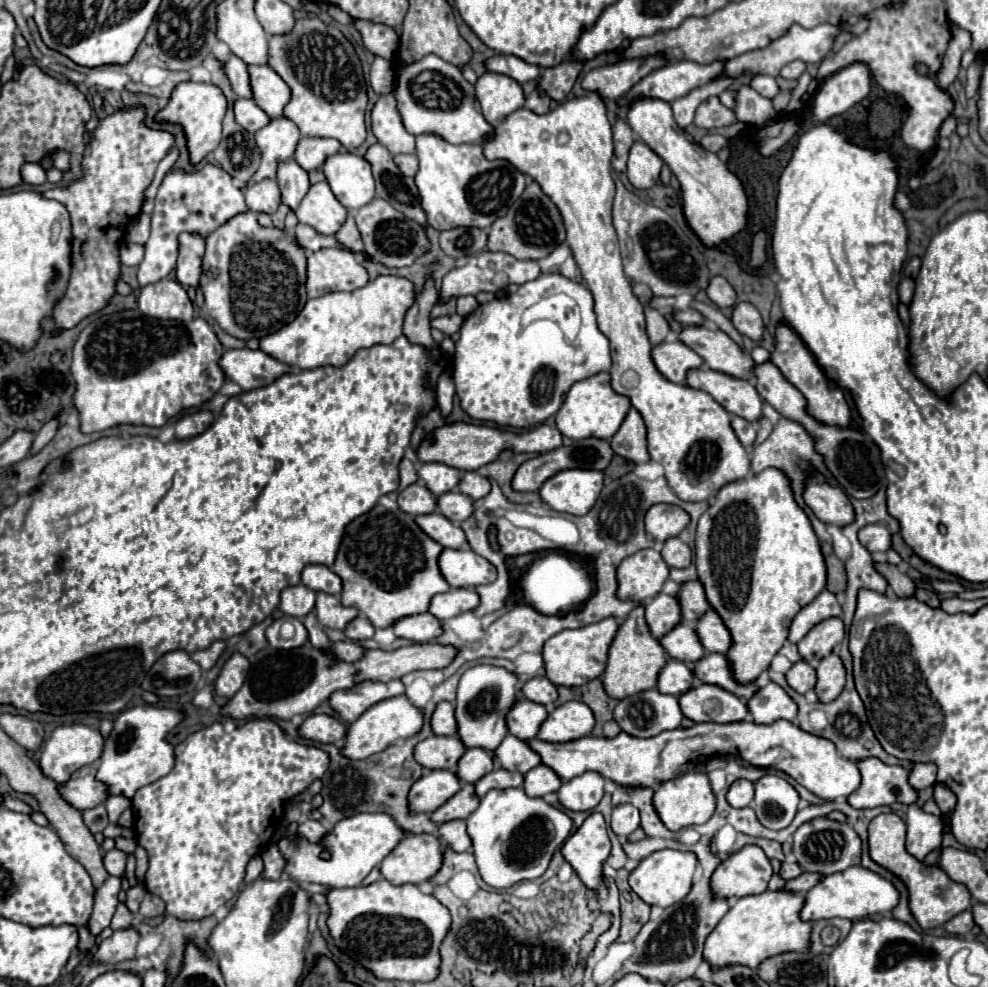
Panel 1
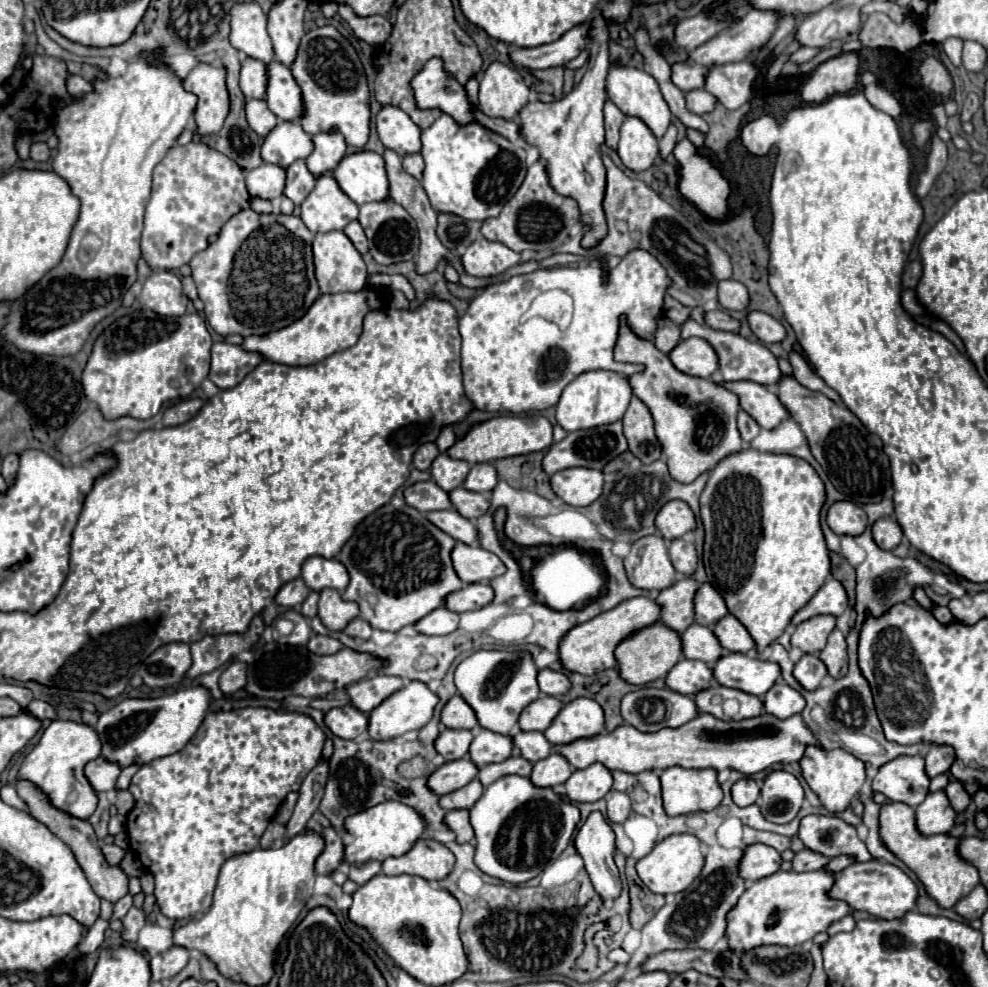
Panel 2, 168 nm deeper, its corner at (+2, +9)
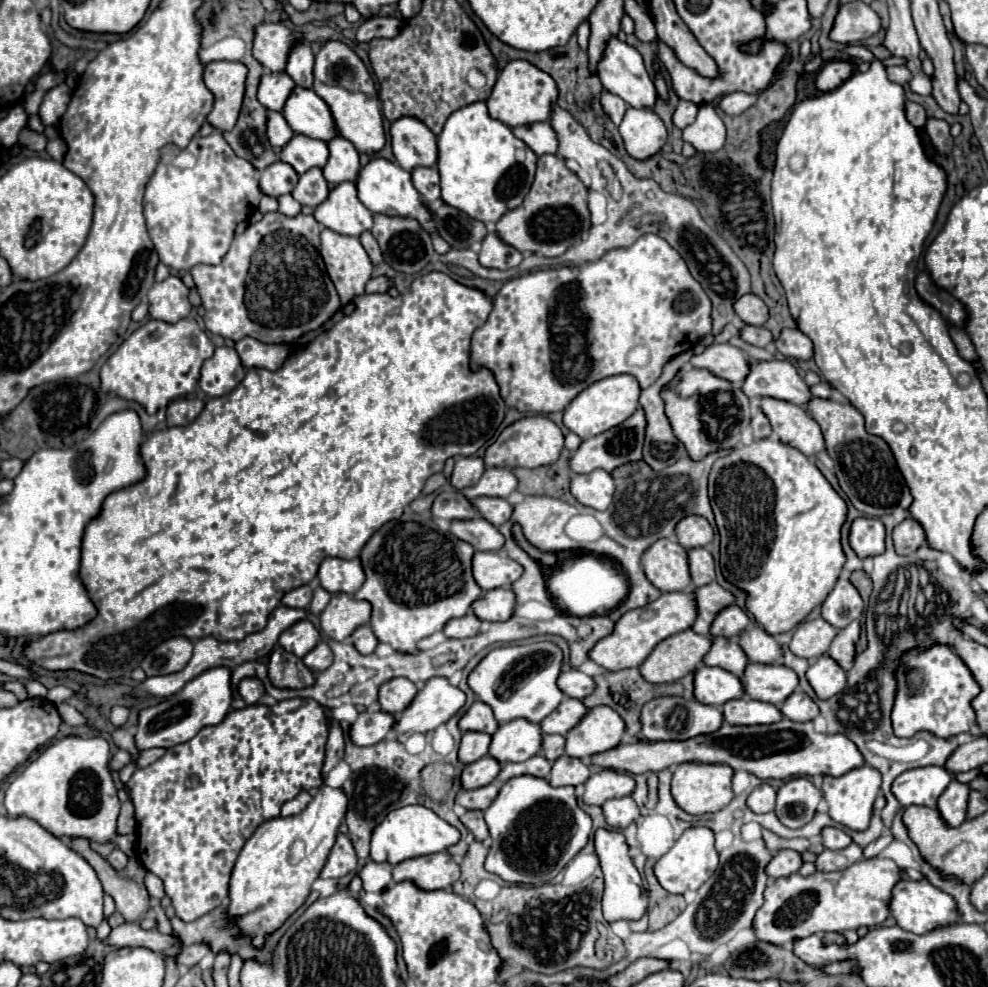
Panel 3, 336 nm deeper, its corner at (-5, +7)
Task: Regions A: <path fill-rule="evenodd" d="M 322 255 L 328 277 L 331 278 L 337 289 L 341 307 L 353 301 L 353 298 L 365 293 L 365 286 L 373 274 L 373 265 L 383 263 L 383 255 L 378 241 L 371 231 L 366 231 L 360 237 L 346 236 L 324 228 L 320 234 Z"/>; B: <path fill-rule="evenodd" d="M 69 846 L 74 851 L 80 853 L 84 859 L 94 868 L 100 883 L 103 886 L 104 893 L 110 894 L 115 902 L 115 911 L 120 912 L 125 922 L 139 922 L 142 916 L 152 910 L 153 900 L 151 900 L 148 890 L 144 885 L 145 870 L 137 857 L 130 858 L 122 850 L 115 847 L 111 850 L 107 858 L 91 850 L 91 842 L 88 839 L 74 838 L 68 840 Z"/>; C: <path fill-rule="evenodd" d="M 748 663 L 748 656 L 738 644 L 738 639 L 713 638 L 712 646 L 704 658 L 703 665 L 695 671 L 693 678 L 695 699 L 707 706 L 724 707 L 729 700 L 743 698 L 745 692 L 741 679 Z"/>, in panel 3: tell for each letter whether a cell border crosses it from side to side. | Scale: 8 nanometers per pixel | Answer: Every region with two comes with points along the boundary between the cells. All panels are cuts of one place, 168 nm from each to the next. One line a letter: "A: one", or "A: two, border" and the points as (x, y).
A: two, border (359, 237), (363, 249), (373, 264)
B: two, border (105, 858), (116, 869), (122, 869), (130, 858)
C: two, border (703, 665), (727, 669), (740, 679)

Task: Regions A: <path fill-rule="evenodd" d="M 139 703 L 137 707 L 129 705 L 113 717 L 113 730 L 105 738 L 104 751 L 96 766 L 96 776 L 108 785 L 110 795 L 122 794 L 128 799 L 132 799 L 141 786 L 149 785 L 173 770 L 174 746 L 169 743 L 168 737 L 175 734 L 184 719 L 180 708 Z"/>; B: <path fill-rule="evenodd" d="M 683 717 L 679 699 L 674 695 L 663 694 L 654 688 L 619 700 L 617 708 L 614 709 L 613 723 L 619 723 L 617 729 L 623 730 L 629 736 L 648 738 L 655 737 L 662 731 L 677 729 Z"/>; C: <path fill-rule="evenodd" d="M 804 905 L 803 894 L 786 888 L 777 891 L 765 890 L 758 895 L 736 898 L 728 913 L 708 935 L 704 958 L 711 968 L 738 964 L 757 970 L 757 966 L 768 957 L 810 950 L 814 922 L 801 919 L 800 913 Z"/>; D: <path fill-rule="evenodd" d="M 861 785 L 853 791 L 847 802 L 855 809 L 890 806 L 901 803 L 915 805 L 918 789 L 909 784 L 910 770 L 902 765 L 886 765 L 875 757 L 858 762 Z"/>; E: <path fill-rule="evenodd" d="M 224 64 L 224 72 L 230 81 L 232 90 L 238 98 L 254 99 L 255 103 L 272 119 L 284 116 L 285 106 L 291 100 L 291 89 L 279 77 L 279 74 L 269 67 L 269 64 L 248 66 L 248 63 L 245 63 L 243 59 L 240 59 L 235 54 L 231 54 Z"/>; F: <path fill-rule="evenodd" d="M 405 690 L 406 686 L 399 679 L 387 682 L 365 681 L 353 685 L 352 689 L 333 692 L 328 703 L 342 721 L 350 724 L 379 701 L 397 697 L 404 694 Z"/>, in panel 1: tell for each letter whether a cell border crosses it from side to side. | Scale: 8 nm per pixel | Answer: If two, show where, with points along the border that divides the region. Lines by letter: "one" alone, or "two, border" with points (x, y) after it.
A: one
B: one
C: one
D: one
E: two, border (248, 66), (249, 82), (252, 98)
F: one

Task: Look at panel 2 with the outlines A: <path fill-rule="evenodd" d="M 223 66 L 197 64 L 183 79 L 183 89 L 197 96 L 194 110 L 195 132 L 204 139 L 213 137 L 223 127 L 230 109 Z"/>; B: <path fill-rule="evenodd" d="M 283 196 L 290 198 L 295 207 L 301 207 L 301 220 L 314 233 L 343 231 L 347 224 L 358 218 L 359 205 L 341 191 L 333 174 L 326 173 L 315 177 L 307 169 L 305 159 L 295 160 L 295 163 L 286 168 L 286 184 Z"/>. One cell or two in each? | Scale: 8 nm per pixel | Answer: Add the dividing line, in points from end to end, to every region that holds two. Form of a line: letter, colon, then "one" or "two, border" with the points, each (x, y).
A: one
B: two, border (316, 177), (312, 189), (300, 205)

